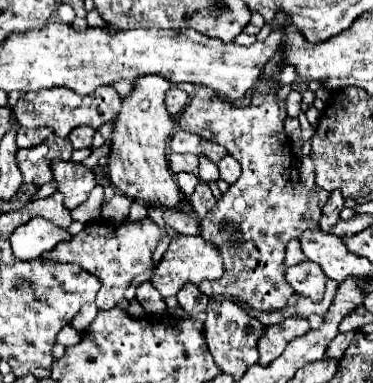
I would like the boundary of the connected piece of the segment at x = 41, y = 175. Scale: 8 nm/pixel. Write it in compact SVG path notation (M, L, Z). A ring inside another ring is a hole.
M17 150L17 166L23 174L23 182L25 184L35 184L35 186L43 186L45 182L51 182L51 170L49 170L49 156L31 162L27 150Z

